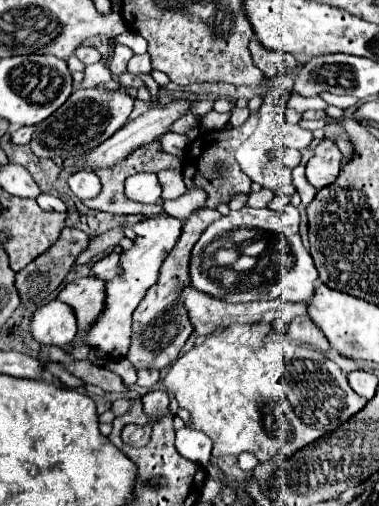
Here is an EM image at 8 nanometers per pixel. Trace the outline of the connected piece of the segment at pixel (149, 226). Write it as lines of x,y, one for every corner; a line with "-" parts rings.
158,215
144,219
134,225
134,233
138,241
134,241
134,247
120,253
120,273
106,281
106,295
104,295
104,309
98,315
98,319
92,323
92,327
80,337
76,335
74,341
64,347
66,353
72,353
76,347
86,345
90,349
98,349
108,357
126,357
130,349
130,335
132,335
132,313
146,295
146,291
158,281
160,265
168,257
170,249
174,249
178,237
180,237
182,221
170,215

